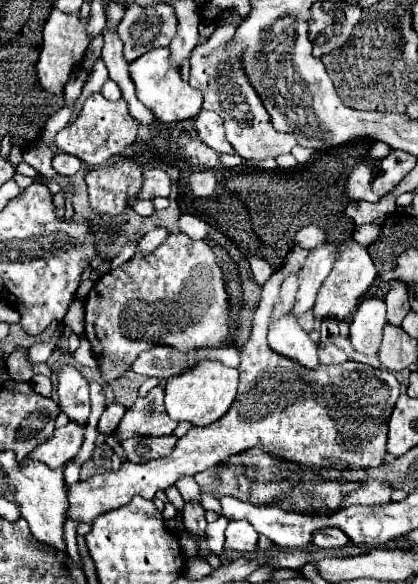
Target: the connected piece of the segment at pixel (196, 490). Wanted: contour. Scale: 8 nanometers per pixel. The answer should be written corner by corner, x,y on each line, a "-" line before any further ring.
185,476
180,478
176,482
176,487
185,502
201,502
200,487
193,477

